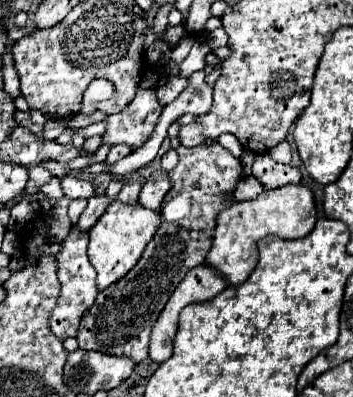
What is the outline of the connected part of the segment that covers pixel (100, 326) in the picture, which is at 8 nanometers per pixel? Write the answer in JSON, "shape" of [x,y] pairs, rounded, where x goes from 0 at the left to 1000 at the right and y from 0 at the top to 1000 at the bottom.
{"shape":[[[623,363],[555,373],[510,368],[504,388],[510,408],[482,433],[487,474],[453,524],[459,564],[414,620],[391,665],[329,715],[289,730],[261,776],[244,781],[215,846],[232,882],[368,897],[385,912],[414,907],[425,836],[448,791],[470,771],[521,690],[538,675],[572,665],[595,635],[612,549],[640,519],[657,514],[646,504],[646,484],[686,448],[686,413]]]}

